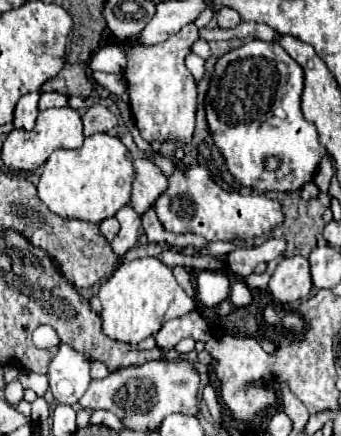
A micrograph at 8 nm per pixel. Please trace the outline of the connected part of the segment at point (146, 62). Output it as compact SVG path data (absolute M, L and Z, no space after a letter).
M195 23L185 25L179 33L167 37L155 45L133 45L127 55L125 79L131 97L131 111L135 125L145 141L175 139L189 143L195 129L197 111L197 83L185 67L185 57L191 53L191 45L199 39Z

